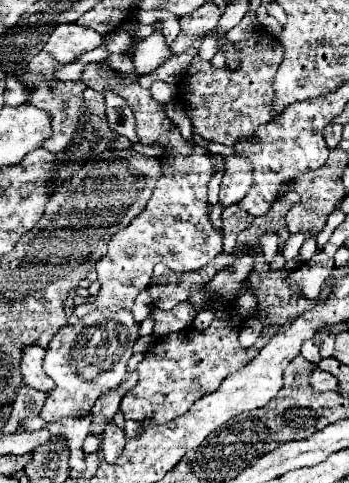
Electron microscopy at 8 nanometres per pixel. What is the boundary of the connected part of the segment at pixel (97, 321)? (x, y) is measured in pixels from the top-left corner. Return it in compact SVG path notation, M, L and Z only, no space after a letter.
M97 310L91 316L79 318L75 324L63 326L53 336L43 362L45 370L53 370L55 390L47 396L41 418L45 422L55 422L61 416L85 414L95 404L95 400L105 394L105 390L113 390L113 386L119 386L137 338L139 324L127 310Z

